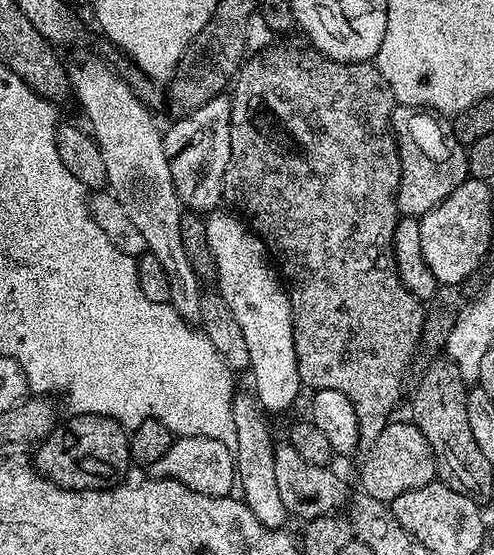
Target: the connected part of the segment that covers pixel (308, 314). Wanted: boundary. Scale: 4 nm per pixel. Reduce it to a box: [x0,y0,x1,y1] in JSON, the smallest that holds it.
[223,48,426,443]

